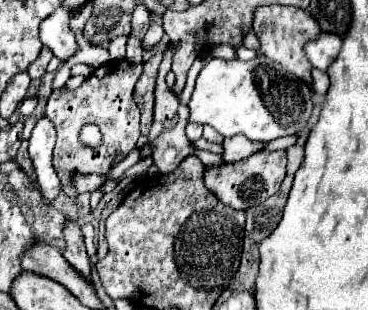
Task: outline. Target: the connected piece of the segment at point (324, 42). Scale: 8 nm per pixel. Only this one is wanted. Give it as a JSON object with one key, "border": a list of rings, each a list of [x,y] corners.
{"border":[[[321,31],[317,39],[305,43],[305,55],[309,57],[309,63],[321,71],[325,71],[331,65],[339,49],[341,49],[341,37],[325,31]]]}

